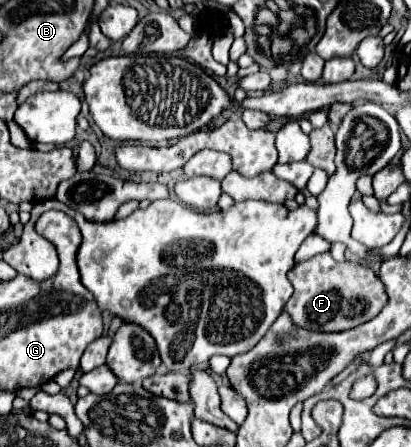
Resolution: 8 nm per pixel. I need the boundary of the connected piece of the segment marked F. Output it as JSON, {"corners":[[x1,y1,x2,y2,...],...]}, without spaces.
{"corners":[[321,253,307,261,295,263,289,271,289,281,295,293,285,305,285,311,295,325,301,325,309,331,353,329,373,319,387,303,385,285,369,267,353,261,337,263,329,253]]}

